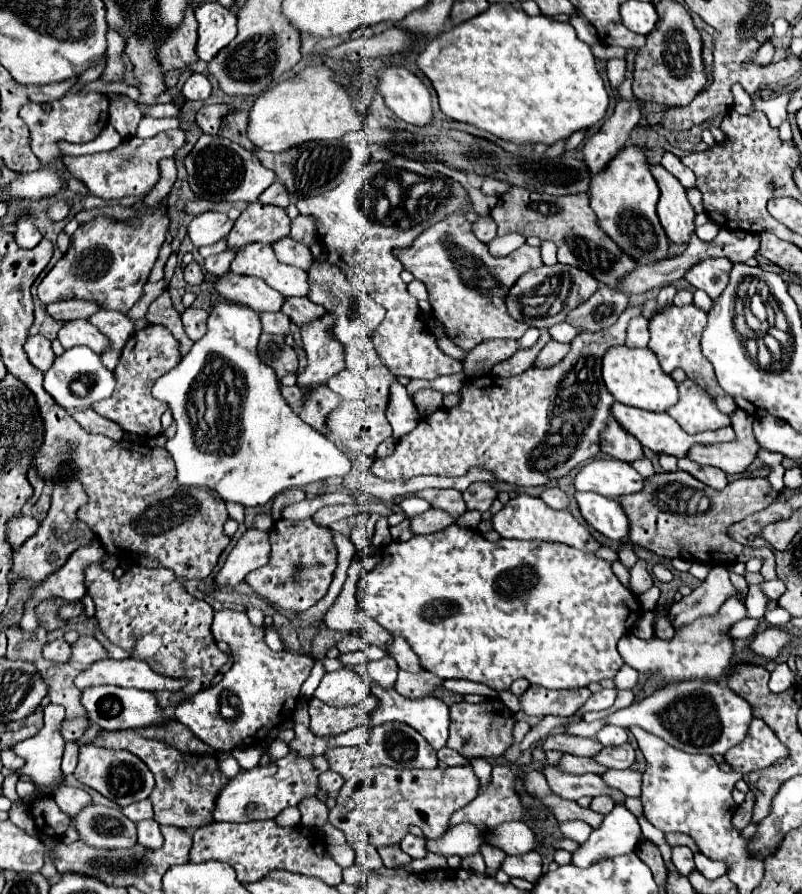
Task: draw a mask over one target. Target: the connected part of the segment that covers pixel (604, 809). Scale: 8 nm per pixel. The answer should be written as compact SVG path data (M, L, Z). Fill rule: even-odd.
M597 797L597 799L591 801L591 809L597 811L597 813L601 813L601 815L611 813L613 807L615 807L615 803L613 803L609 797Z

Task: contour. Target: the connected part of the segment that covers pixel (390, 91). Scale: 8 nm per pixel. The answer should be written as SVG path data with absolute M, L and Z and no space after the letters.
M385 67L377 81L377 91L399 119L415 127L427 127L435 121L429 89L405 67Z

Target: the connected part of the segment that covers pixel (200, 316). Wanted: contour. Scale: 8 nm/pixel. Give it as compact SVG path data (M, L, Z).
M187 307L181 321L183 321L183 329L191 341L199 341L199 337L205 335L205 327L207 327L207 313L205 311L195 309L195 307Z

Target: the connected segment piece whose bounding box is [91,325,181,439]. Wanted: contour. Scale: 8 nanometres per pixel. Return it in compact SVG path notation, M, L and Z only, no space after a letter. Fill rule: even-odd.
M147 325L141 331L133 333L133 339L123 347L121 359L115 369L115 391L109 399L97 401L91 409L99 413L101 417L117 423L125 433L135 433L139 437L157 437L163 433L161 427L161 415L167 411L167 405L163 401L157 401L151 395L153 381L163 377L169 369L177 367L181 361L179 355L179 343L171 335L171 331L165 325Z

